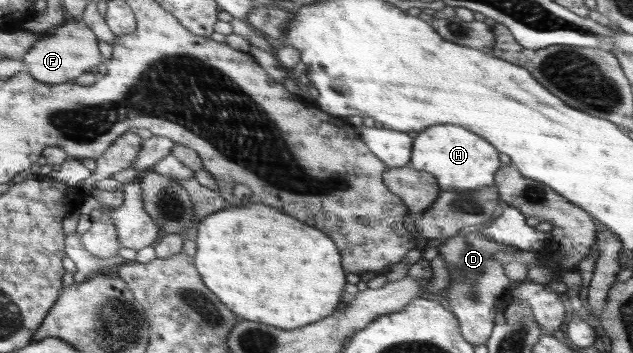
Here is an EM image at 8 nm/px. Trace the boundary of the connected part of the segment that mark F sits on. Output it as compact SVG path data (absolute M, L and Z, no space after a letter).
M65 20L60 26L50 31L45 38L38 40L21 58L24 69L45 84L63 84L74 81L88 71L92 65L100 63L100 51L96 35L92 39L92 31L83 21Z

